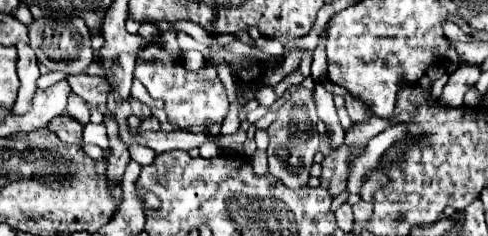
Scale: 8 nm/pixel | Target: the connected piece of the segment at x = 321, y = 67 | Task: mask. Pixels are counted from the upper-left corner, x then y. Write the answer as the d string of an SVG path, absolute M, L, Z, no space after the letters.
M322 37L319 46L314 50L310 75L315 81L321 81L327 77L327 57L325 52L326 38Z

